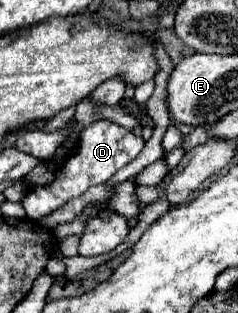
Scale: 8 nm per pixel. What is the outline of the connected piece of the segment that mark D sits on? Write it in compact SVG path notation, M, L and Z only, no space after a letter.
M99 120L95 124L91 124L89 128L85 128L81 132L81 140L79 140L79 150L75 150L55 172L55 180L51 186L47 188L35 188L29 190L23 198L23 206L25 212L31 220L39 220L41 216L51 214L53 210L61 208L65 202L69 202L71 198L81 196L87 188L107 182L117 170L121 170L123 166L127 166L129 162L133 162L137 158L137 154L141 154L145 146L145 140L141 136L135 136L131 130L113 124L109 120Z

